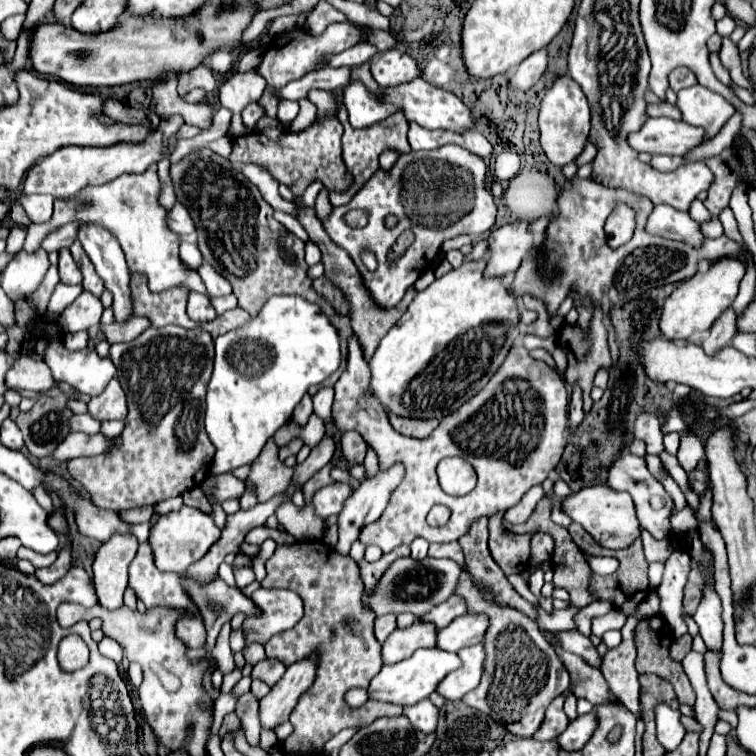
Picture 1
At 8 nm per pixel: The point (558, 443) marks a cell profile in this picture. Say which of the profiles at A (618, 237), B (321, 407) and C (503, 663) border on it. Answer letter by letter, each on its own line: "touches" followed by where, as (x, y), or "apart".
A: apart
B: touches (332, 404)
C: touches (443, 543)

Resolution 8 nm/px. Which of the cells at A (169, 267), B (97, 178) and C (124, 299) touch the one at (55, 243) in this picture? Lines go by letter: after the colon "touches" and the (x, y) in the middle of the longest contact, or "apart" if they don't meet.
A: touches (58, 228)
B: apart
C: touches (77, 231)

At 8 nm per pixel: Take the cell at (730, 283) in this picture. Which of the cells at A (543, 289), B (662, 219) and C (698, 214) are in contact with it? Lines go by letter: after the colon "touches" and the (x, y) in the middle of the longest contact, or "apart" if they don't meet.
A: touches (726, 256)
B: apart
C: apart

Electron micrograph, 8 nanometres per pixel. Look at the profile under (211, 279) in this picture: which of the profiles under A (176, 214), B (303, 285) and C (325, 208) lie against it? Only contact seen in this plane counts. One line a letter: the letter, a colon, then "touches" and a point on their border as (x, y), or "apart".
A: apart
B: touches (221, 274)
C: apart

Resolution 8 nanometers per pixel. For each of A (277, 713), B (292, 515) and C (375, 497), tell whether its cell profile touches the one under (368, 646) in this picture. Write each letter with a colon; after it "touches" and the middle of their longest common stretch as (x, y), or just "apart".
A: touches (311, 683)
B: touches (308, 540)
C: touches (340, 552)

